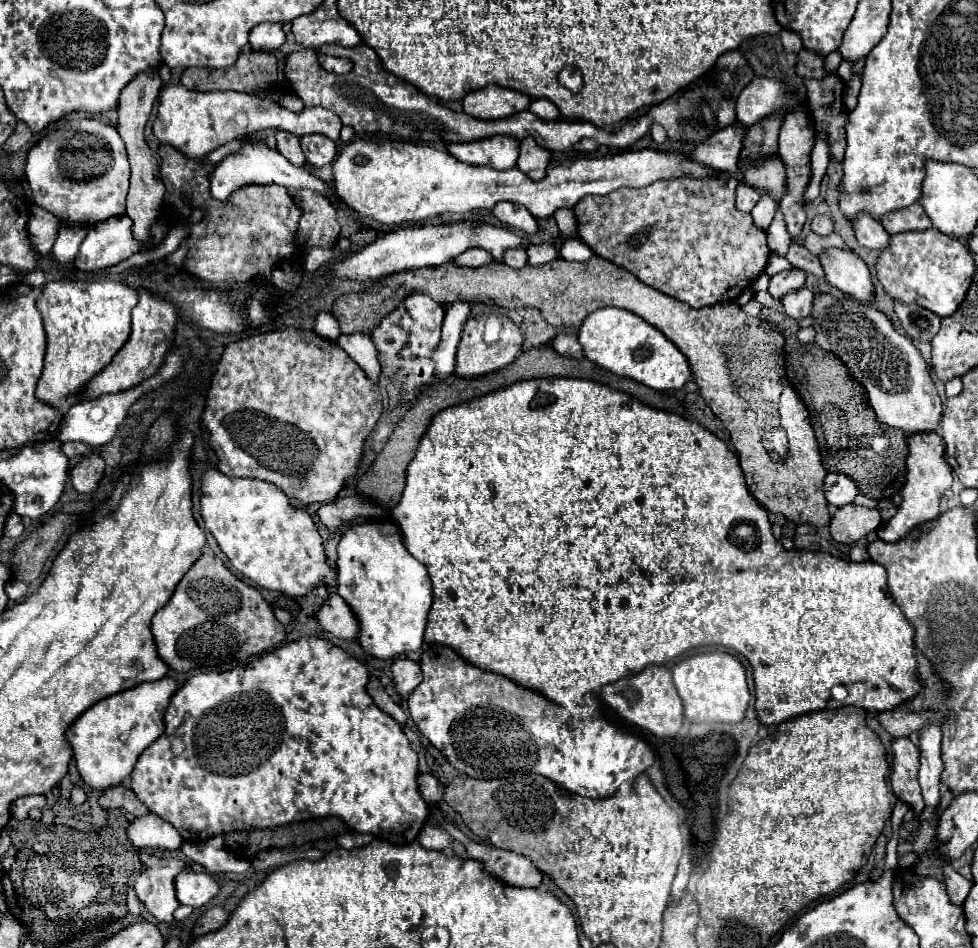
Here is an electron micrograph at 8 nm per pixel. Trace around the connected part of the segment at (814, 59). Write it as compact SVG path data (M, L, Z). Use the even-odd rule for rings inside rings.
M802 49L798 53L798 63L796 63L796 75L802 79L822 79L830 73L824 71L824 59L812 51Z

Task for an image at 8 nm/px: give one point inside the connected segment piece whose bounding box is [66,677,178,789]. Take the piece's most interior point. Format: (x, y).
(107, 740)

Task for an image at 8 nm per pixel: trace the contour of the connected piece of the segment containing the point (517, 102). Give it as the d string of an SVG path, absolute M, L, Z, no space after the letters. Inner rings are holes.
M488 85L482 89L470 91L464 97L462 105L464 105L464 111L476 119L502 119L528 109L530 101L532 99L520 91Z

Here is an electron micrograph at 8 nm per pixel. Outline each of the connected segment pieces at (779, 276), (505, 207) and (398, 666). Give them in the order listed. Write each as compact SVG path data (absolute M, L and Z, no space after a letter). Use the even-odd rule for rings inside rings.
M792 267L790 271L782 271L782 273L776 273L772 279L770 279L770 293L772 297L780 299L784 293L792 291L792 289L800 289L804 287L804 279L806 279L806 273L802 269L796 269Z
M502 201L502 203L498 203L492 209L492 215L500 223L504 223L508 227L514 227L514 229L520 229L526 235L538 233L538 221L528 213L528 209L524 209L524 205L516 205L516 203Z
M396 659L392 663L392 675L394 675L394 683L396 683L396 691L402 697L408 697L412 693L412 689L416 689L416 685L422 681L422 671L420 671L420 663L414 659Z

